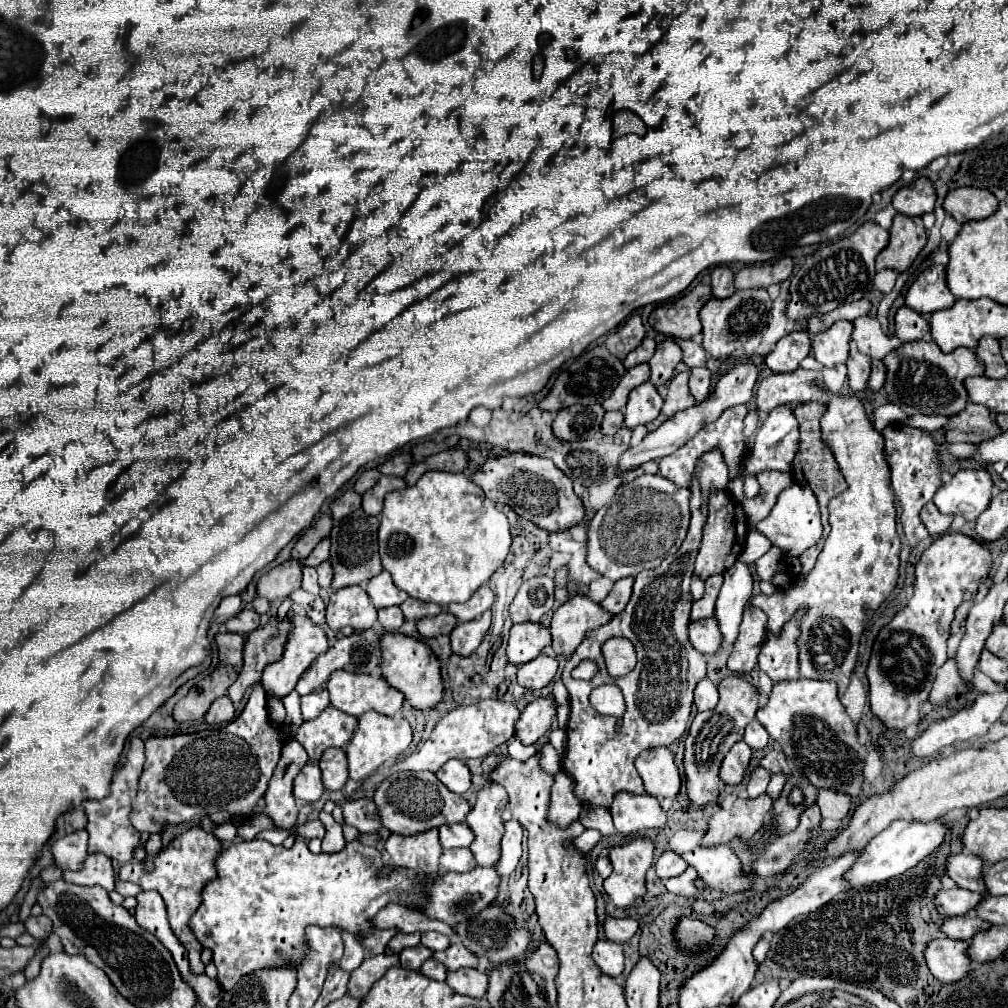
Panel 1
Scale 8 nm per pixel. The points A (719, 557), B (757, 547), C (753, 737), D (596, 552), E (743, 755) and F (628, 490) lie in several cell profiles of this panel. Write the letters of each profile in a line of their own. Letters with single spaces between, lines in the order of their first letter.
A
B
C
D F
E

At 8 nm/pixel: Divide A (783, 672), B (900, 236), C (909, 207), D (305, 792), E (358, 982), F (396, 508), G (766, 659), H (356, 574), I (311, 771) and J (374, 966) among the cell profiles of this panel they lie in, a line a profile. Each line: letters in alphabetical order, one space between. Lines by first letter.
A G
B
C
D I
E J
F
H

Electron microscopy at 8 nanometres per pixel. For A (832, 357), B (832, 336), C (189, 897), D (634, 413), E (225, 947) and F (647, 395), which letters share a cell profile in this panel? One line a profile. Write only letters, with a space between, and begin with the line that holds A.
A B
C
D F
E

